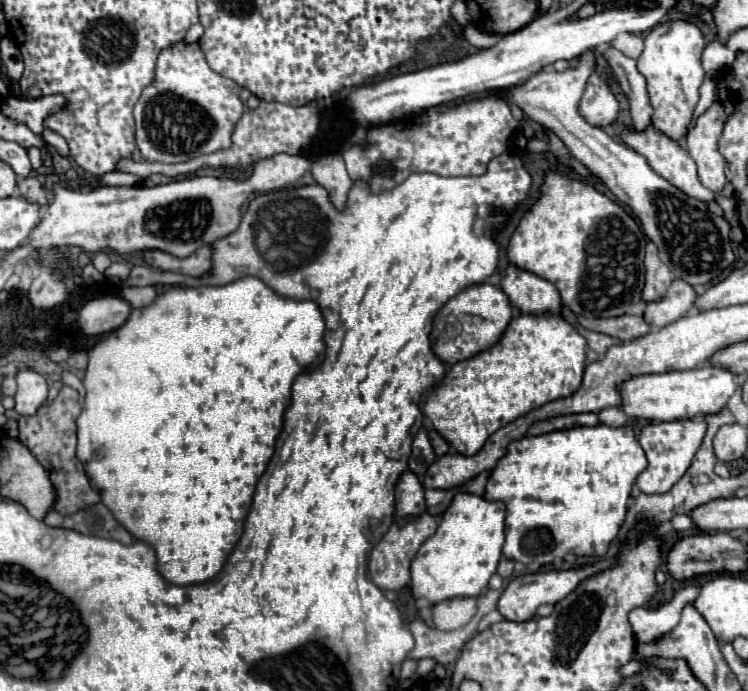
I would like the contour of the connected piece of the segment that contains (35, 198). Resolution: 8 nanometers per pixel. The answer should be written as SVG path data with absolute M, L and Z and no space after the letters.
M23 177L23 179L19 179L17 187L21 191L21 197L25 197L27 201L45 205L45 201L47 201L45 199L45 191L43 191L43 187L41 187L41 183L39 183L37 177Z

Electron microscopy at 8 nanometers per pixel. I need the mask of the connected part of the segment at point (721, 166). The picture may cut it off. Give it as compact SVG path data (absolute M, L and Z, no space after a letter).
M715 101L687 133L687 151L699 167L699 179L713 193L721 193L727 183L725 159L717 147L723 125L725 109L719 101Z

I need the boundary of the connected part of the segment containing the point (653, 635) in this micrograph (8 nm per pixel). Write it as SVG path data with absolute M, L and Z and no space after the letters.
M699 581L683 587L673 595L673 599L659 609L651 611L647 607L635 607L629 611L629 623L633 629L633 635L641 643L653 643L659 635L669 633L677 621L681 619L681 609L689 603L695 601L701 591Z

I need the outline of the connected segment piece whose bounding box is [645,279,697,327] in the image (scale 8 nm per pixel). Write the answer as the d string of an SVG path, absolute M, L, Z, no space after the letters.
M675 279L669 287L669 293L665 295L665 301L659 301L657 305L647 305L645 321L649 321L649 325L653 327L665 327L691 311L695 299L695 289L689 283Z

